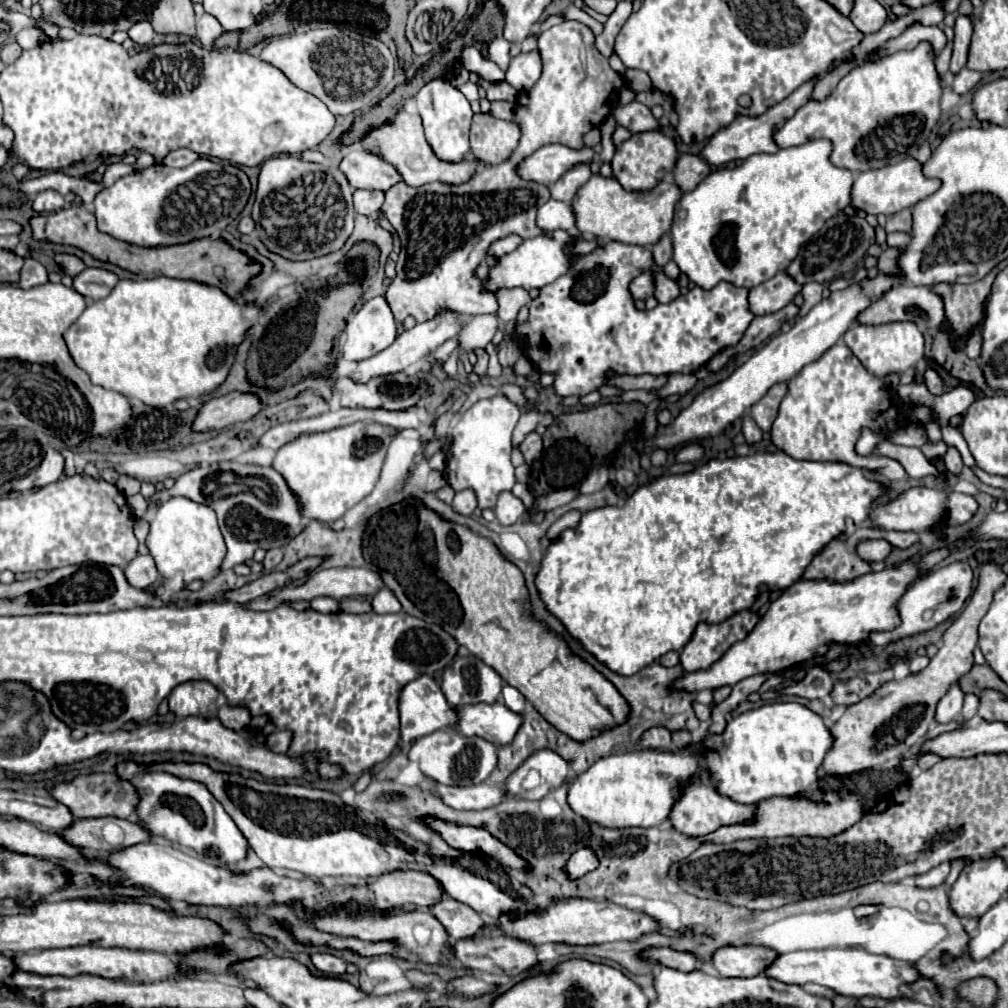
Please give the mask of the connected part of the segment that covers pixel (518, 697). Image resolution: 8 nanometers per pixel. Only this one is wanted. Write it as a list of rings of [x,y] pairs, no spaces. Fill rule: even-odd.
[[[504,684],[504,688],[502,688],[502,698],[504,698],[504,702],[506,702],[506,706],[512,710],[512,712],[516,712],[516,714],[524,714],[524,710],[526,710],[526,698],[520,694],[520,690],[516,690],[514,686],[508,686],[508,684]]]

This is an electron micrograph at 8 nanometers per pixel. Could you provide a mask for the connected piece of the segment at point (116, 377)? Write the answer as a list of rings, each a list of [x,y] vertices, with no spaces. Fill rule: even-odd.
[[[166,276],[125,279],[116,284],[108,298],[88,304],[80,318],[66,330],[64,340],[72,360],[88,374],[92,384],[162,408],[178,398],[202,396],[220,386],[234,362],[238,344],[244,340],[244,332],[262,320],[264,312],[258,304],[238,304],[214,286]]]

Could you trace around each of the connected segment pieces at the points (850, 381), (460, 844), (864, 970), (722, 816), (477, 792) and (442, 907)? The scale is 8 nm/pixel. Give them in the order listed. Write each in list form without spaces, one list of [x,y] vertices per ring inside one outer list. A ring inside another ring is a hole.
[[[838,342],[788,382],[788,394],[772,426],[772,442],[796,460],[846,462],[860,468],[864,458],[854,452],[860,430],[872,428],[886,436],[898,428],[896,418],[900,416],[902,406],[898,400],[892,402],[886,382],[868,372],[850,348]]]
[[[422,816],[420,822],[440,834],[452,848],[456,850],[466,850],[466,852],[482,852],[482,854],[492,854],[498,856],[506,866],[510,868],[526,868],[528,864],[518,858],[508,846],[500,844],[494,836],[490,836],[484,828],[474,828],[474,826],[458,826],[454,822],[446,822],[436,816]]]
[[[828,948],[828,950],[798,950],[788,954],[778,954],[774,962],[764,970],[764,976],[784,982],[804,986],[808,982],[832,988],[840,996],[874,996],[874,998],[896,998],[898,986],[914,982],[918,972],[912,964],[904,960],[896,960],[890,956],[876,956],[858,948]]]
[[[696,776],[696,778],[692,778],[692,782],[688,782],[688,786],[684,786],[682,798],[678,798],[676,806],[672,806],[672,814],[668,816],[668,820],[678,832],[682,832],[686,836],[704,836],[724,824],[748,822],[754,812],[756,812],[754,804],[746,806],[746,804],[732,802],[730,798],[720,796],[710,782],[702,782],[702,778]]]
[[[486,782],[478,784],[478,786],[444,786],[444,784],[436,784],[436,796],[442,798],[444,804],[448,804],[450,808],[456,810],[482,810],[482,808],[490,808],[494,804],[498,804],[500,800],[506,798],[504,788],[500,786],[490,786]]]
[[[446,894],[440,898],[440,902],[436,902],[436,906],[430,906],[428,910],[448,930],[450,938],[468,938],[486,926],[478,912]]]

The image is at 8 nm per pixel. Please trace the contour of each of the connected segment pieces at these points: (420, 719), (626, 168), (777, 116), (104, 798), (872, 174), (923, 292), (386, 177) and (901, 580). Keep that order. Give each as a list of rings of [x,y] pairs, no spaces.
[[[422,674],[420,678],[408,682],[408,686],[402,688],[400,700],[398,700],[398,710],[400,710],[400,742],[412,742],[434,730],[450,728],[456,724],[454,710],[450,708],[438,682],[430,674]]]
[[[648,130],[640,134],[632,134],[628,142],[622,142],[616,148],[616,154],[612,158],[612,170],[614,178],[626,188],[626,190],[650,190],[660,180],[664,180],[678,162],[678,146],[672,136],[660,130]]]
[[[810,80],[806,84],[802,84],[796,92],[792,92],[788,98],[784,98],[782,102],[778,102],[776,106],[772,106],[770,110],[766,110],[760,116],[740,116],[734,122],[730,122],[726,128],[720,128],[702,148],[700,158],[704,158],[708,164],[712,166],[722,166],[728,162],[736,162],[736,160],[746,160],[752,154],[760,154],[760,152],[768,152],[774,154],[778,150],[778,146],[772,140],[772,132],[776,128],[780,128],[784,124],[784,120],[788,120],[800,106],[804,106],[810,96],[812,96],[812,88],[814,88],[816,80]]]
[[[90,774],[90,776],[78,776],[76,780],[68,784],[58,784],[52,788],[52,796],[66,804],[74,818],[130,818],[136,814],[136,802],[140,802],[140,794],[136,786],[130,780],[122,780],[116,774]]]
[[[902,160],[898,164],[888,164],[884,168],[872,168],[866,172],[852,172],[854,184],[852,184],[852,202],[850,206],[856,210],[864,210],[866,214],[894,214],[902,208],[912,208],[922,198],[930,196],[940,188],[940,180],[930,180],[922,174],[922,168],[916,160]]]
[[[898,284],[892,290],[888,290],[878,302],[874,302],[870,308],[866,308],[858,322],[862,324],[884,324],[884,322],[898,322],[898,320],[910,320],[920,330],[926,328],[940,328],[944,322],[944,300],[940,294],[936,294],[930,286],[912,286],[912,284]]]
[[[364,148],[350,150],[340,162],[340,172],[348,178],[352,188],[366,190],[388,190],[396,182],[400,182],[400,174],[380,156],[366,152]]]
[[[934,550],[928,556],[924,556],[918,564],[906,562],[898,568],[872,572],[846,584],[832,584],[826,580],[800,580],[770,604],[770,610],[762,616],[756,628],[742,642],[736,642],[708,670],[684,672],[674,682],[673,689],[700,692],[714,690],[724,684],[734,686],[742,678],[760,672],[788,670],[816,652],[822,654],[828,642],[862,644],[866,634],[872,630],[892,630],[894,626],[900,624],[896,602],[906,592],[906,586],[918,574],[926,574],[944,556],[946,550]]]

